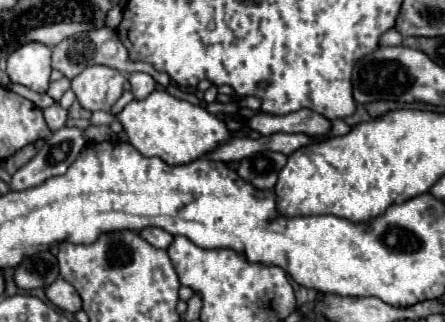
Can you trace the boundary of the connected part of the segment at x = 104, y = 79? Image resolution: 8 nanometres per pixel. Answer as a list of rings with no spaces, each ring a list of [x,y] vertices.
[[[88,66],[72,80],[72,90],[82,108],[110,110],[122,96],[124,74],[108,66]]]

